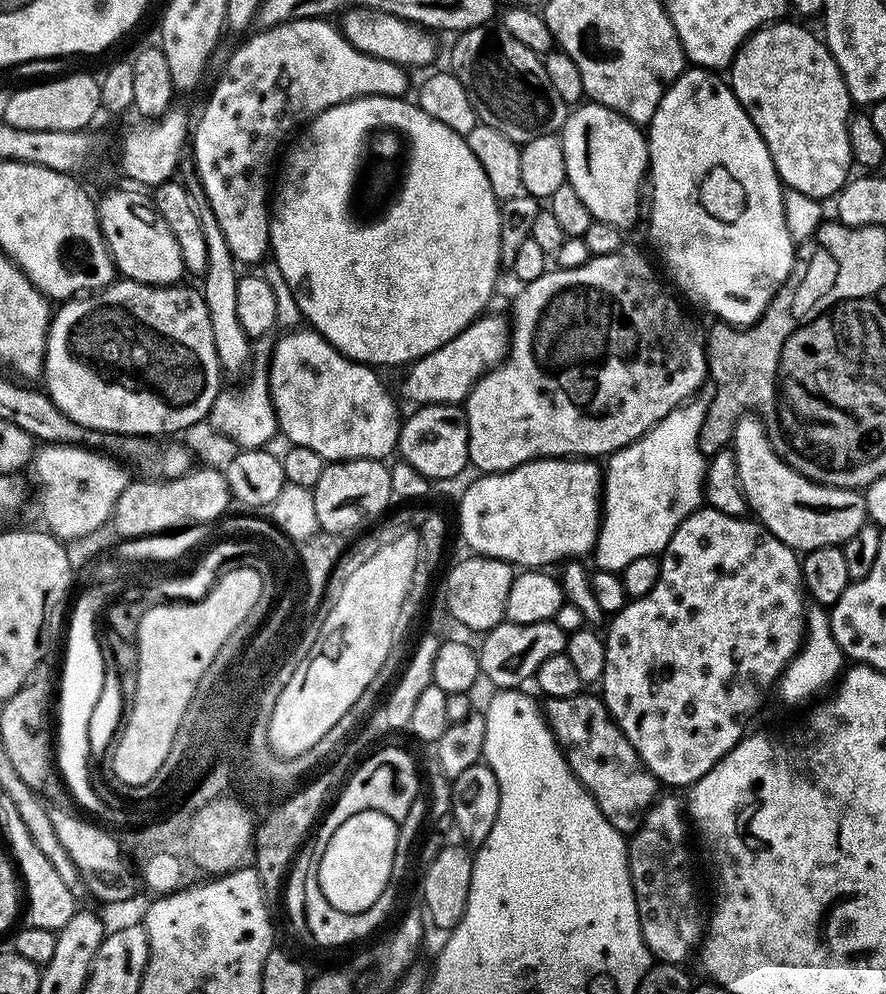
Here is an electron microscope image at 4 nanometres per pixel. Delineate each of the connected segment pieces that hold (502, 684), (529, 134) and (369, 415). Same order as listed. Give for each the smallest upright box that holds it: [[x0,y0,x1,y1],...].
[[478,619,567,690],[451,26,570,144],[267,326,402,462]]

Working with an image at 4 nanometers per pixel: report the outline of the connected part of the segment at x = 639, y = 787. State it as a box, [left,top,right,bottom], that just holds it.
[542,694,658,834]

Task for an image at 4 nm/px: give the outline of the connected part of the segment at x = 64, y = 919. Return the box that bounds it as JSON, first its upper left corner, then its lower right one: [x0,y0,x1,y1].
[4,814,78,929]

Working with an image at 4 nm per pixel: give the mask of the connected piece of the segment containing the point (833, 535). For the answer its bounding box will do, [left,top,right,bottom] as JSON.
[730,414,870,553]

